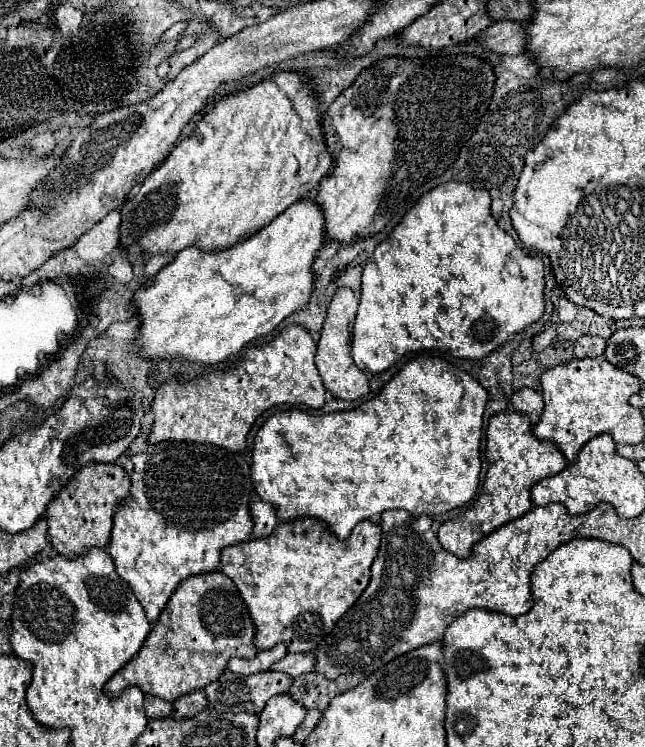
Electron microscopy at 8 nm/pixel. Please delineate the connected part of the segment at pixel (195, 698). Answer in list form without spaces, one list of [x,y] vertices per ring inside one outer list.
[[[195,690],[191,694],[185,694],[181,698],[177,698],[173,702],[173,712],[171,718],[175,720],[183,720],[183,718],[193,718],[197,712],[205,710],[207,706],[207,698],[203,694],[203,690]]]

